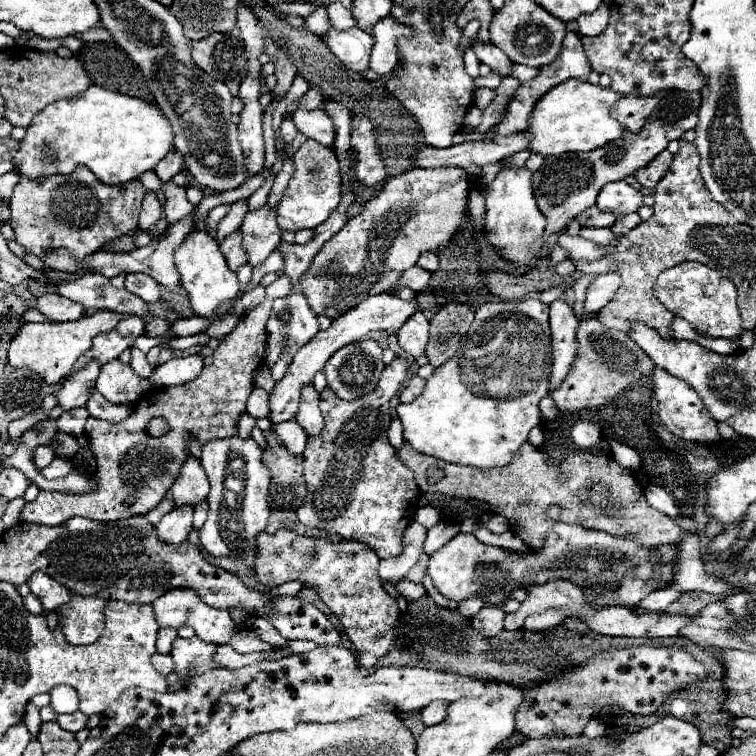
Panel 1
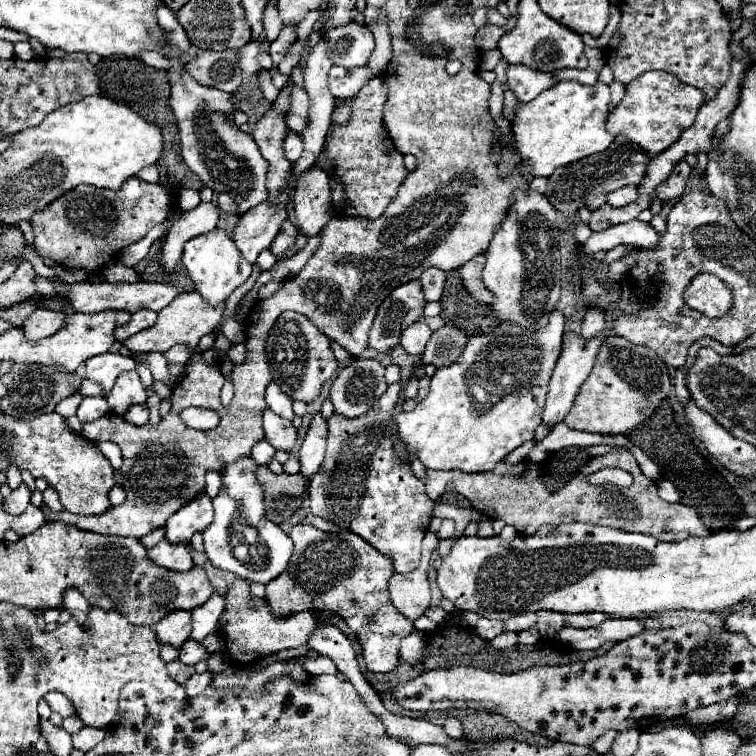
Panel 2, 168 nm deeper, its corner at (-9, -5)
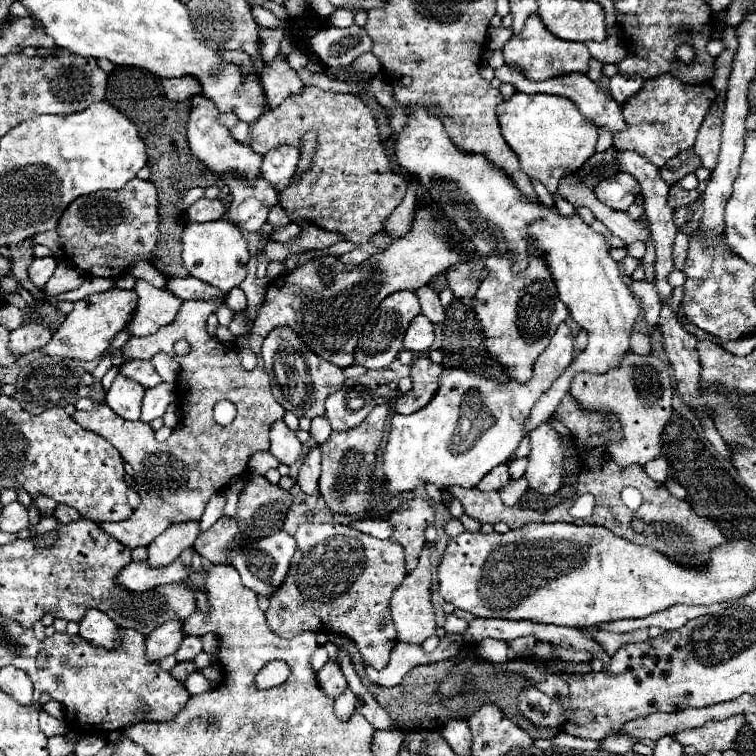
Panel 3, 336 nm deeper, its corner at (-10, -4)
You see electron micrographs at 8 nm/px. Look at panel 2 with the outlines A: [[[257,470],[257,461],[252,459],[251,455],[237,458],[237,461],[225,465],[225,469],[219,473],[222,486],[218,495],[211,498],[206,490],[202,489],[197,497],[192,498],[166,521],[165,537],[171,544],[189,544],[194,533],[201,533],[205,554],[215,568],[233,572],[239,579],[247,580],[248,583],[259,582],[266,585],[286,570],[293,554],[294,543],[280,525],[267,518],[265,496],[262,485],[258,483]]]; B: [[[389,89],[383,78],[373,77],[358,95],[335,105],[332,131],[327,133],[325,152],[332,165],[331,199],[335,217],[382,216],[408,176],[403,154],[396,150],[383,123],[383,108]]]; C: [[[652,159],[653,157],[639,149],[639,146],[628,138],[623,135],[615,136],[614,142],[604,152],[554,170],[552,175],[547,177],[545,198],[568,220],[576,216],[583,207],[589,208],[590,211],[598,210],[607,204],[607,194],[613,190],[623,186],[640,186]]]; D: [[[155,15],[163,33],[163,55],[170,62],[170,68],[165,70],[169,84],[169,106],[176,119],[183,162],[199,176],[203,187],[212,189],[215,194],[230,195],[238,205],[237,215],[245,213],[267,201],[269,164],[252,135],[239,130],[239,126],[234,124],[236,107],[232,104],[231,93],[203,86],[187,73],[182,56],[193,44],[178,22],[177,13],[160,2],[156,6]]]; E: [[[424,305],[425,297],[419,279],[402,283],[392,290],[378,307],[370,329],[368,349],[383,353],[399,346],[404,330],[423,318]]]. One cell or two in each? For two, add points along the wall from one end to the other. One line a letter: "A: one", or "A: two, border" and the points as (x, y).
A: two, border (213, 498), (212, 519), (201, 533)
B: two, border (353, 98), (350, 101), (349, 121), (342, 126), (333, 126)
C: one
D: one
E: one

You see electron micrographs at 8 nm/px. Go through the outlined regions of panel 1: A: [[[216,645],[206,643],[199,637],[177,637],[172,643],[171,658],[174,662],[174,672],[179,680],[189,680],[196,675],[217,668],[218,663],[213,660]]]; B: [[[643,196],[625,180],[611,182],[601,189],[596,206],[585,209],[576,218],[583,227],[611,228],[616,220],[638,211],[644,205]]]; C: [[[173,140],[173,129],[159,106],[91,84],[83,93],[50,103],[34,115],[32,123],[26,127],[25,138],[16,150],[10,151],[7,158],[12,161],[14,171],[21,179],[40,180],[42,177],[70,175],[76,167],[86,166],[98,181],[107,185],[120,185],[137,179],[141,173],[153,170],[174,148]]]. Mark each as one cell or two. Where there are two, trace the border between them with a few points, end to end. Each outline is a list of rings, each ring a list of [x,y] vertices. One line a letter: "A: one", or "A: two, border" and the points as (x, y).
A: one
B: two, border (595, 206), (605, 211), (613, 212), (618, 218)
C: one

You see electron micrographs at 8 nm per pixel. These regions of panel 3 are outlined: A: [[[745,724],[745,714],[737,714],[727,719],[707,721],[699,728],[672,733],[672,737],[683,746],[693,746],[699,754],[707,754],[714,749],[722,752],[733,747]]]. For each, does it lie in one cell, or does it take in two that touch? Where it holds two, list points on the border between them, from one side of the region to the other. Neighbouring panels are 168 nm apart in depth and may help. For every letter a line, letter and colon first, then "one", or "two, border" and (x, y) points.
A: one

